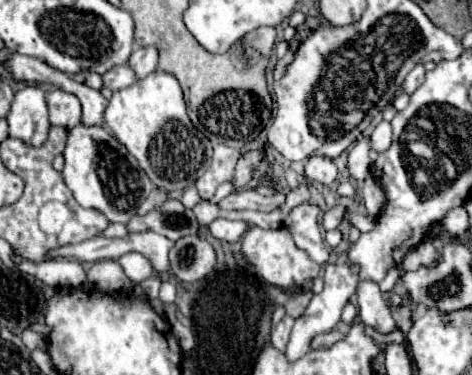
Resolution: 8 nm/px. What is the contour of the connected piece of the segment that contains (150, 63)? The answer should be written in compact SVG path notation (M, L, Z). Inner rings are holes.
M137 47L131 53L127 65L135 71L137 79L143 79L145 75L149 75L157 69L157 49L155 47Z

